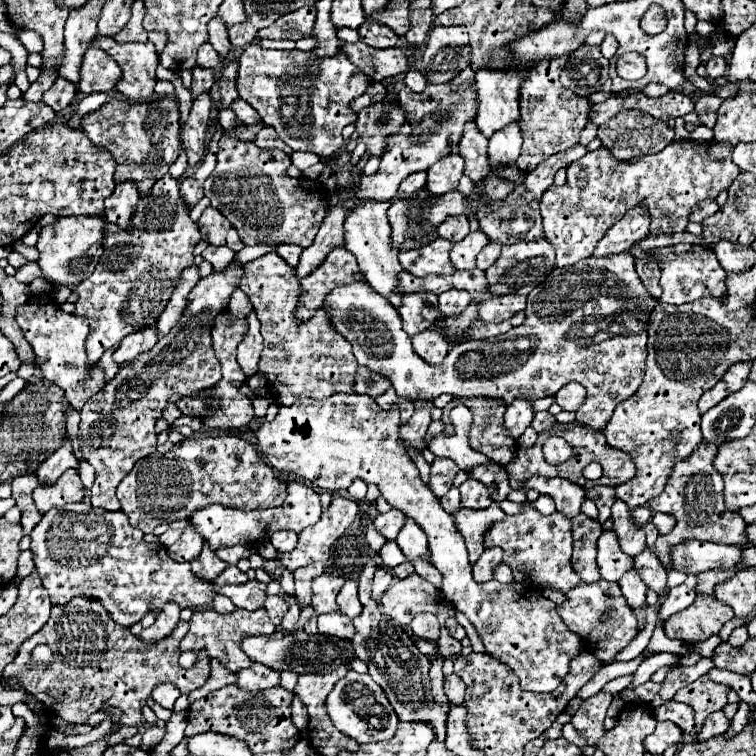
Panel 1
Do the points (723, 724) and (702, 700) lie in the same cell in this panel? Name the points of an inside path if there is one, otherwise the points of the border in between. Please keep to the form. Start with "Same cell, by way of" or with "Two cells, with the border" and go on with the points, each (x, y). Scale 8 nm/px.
Two cells, with the border (696, 735), (701, 731), (703, 722), (712, 713), (721, 711)

